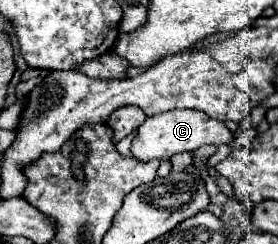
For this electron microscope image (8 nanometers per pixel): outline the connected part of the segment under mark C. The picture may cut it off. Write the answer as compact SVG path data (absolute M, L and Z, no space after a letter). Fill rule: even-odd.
M170 110L164 114L156 114L146 118L138 128L138 138L132 142L132 156L140 162L148 160L168 160L180 152L194 152L204 144L232 144L234 134L214 118L208 118L204 112L196 110Z

